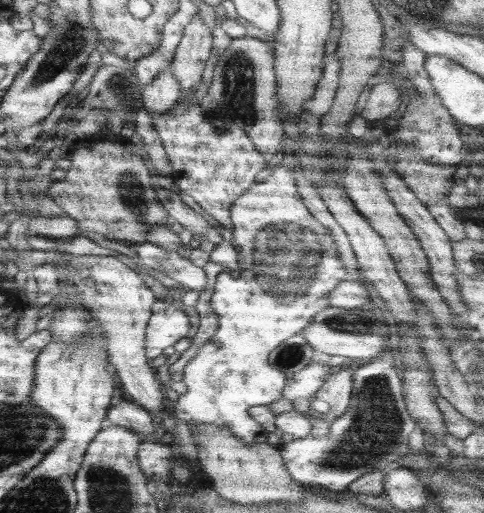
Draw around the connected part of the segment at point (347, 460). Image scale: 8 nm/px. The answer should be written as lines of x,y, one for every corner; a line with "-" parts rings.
388,341
385,342
382,352
369,362
363,362
355,366
353,374
352,396
346,412
339,416
329,425
326,437
302,437
292,440
288,444
281,443
277,446
287,472
292,480
302,486
320,486
330,492
342,492
349,484
360,479
360,477
372,473
382,472
384,474
399,468
399,464
409,447
410,433
416,428
414,417
407,411
403,397
403,382
394,367
392,349

